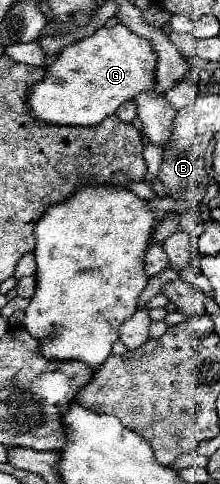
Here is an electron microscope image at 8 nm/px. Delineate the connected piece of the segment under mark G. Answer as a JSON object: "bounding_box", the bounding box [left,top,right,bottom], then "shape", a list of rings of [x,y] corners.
{"bounding_box":[27,24,155,126],"shape":[[[125,24],[99,28],[95,34],[65,46],[59,58],[47,66],[45,78],[29,86],[27,114],[39,124],[95,126],[139,92],[153,88],[155,52],[149,40],[131,32]]]}

